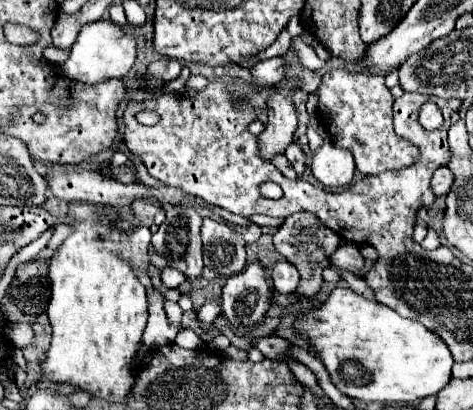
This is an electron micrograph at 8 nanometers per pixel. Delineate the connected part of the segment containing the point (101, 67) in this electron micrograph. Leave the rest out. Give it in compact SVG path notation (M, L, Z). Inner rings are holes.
M97 21L97 23L83 25L77 35L77 41L71 47L71 57L61 67L63 77L85 85L97 85L109 79L123 79L137 55L135 39L131 37L131 33L133 33L133 27L127 25L123 29L111 21Z

